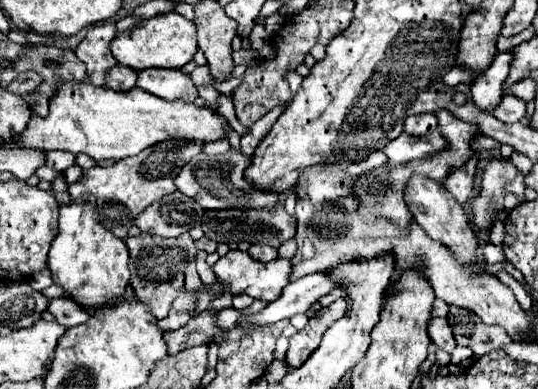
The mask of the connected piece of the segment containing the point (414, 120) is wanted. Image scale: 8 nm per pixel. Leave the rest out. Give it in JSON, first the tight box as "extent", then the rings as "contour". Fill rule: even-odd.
{"extent":[405,115,437,135],"contour":[[[413,115],[405,123],[405,133],[425,135],[425,133],[431,133],[435,127],[437,127],[437,117],[435,115]]]}

